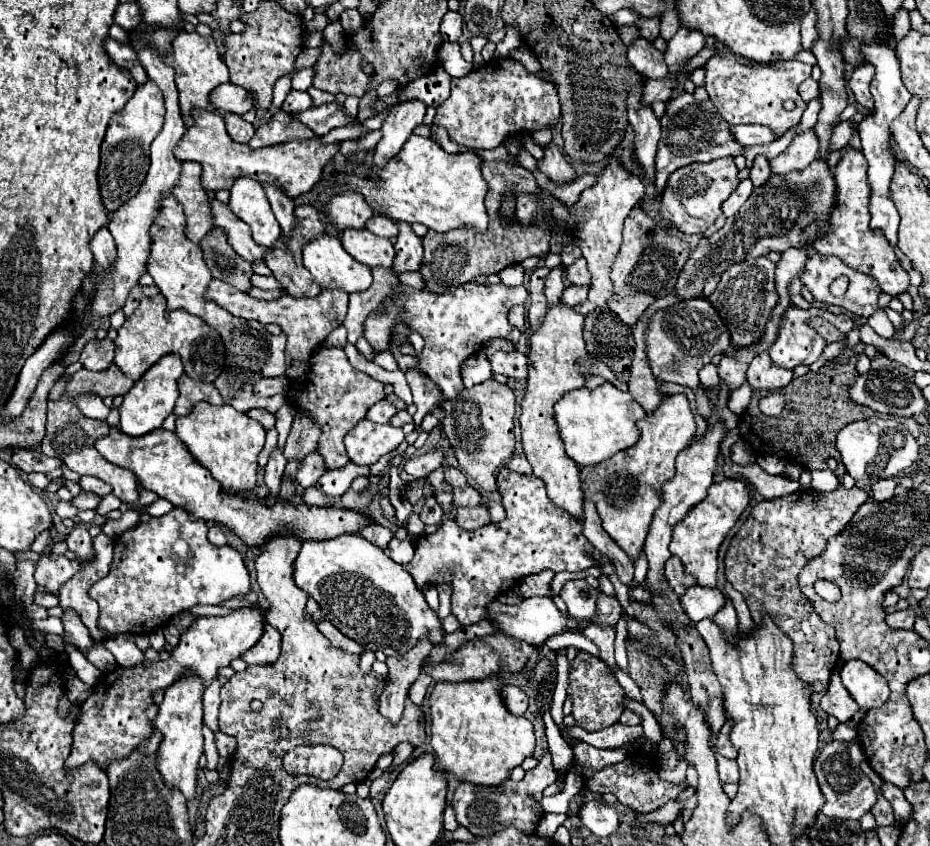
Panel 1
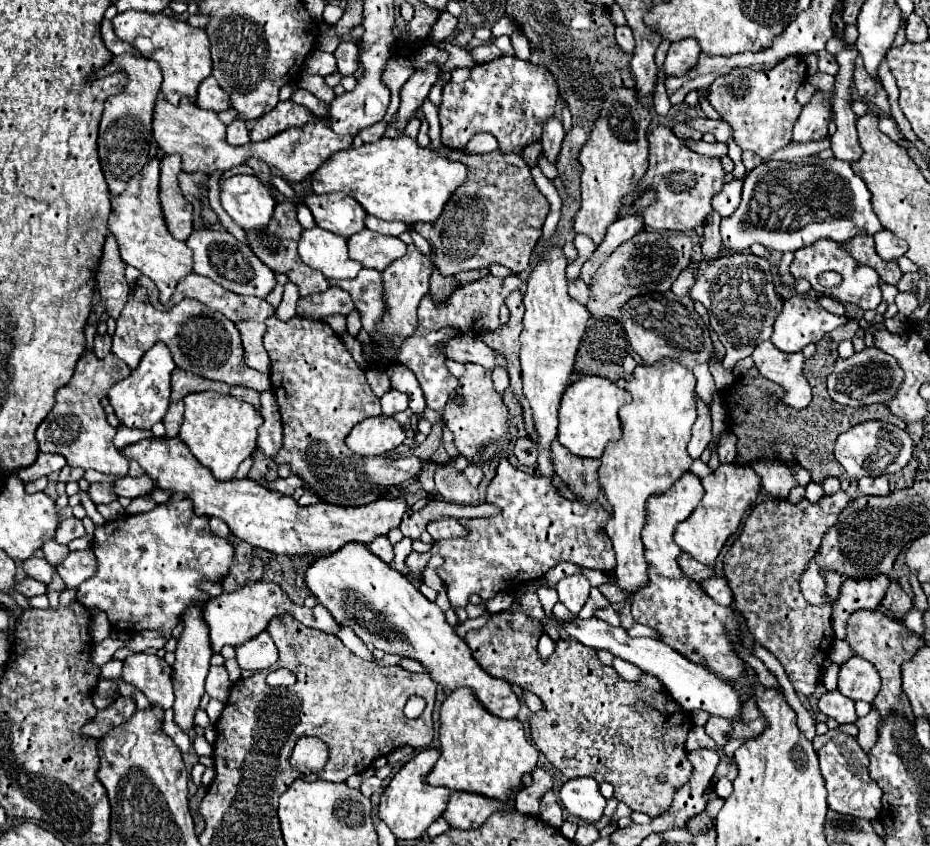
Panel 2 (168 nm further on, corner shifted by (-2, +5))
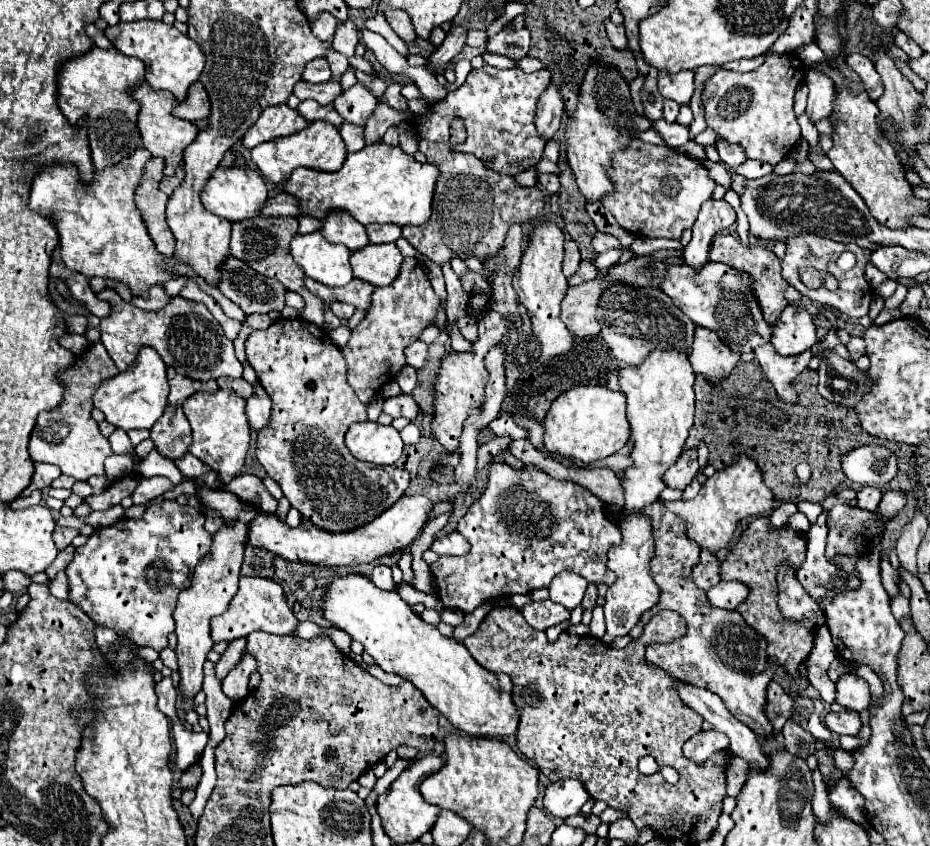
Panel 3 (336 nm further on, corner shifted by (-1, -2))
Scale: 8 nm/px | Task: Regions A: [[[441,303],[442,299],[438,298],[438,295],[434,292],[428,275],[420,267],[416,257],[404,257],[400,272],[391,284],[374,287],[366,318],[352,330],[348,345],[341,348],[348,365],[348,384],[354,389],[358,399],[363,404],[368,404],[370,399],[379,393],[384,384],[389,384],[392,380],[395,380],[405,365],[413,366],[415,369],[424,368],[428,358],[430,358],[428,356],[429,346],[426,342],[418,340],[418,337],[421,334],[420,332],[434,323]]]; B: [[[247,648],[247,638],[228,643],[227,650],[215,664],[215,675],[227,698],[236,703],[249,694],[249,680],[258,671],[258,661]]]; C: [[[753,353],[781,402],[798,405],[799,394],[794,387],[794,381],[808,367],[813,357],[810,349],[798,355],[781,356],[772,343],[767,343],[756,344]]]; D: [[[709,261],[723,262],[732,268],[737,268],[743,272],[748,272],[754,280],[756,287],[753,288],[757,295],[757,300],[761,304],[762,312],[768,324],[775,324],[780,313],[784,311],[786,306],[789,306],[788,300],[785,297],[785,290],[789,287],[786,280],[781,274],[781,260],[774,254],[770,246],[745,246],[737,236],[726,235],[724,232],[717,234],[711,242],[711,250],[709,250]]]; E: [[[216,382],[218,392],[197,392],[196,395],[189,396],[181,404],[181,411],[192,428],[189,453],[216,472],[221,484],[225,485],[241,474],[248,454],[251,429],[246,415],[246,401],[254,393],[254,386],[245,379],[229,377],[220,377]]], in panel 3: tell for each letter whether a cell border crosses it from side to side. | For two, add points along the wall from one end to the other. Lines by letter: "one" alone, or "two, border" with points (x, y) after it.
A: two, border (417, 340), (404, 350), (407, 364)
B: two, border (245, 650), (232, 667), (221, 683)
C: one
D: one
E: two, border (219, 388), (233, 390), (245, 401)

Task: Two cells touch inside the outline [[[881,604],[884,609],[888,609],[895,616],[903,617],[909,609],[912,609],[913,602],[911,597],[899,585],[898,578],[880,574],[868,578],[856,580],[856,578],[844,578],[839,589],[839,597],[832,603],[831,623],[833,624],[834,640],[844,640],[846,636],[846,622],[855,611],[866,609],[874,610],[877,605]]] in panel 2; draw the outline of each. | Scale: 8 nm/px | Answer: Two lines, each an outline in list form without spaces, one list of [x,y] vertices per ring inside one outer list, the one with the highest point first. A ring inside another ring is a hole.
[[[880,574],[856,580],[844,578],[839,589],[839,597],[832,603],[831,623],[834,640],[844,640],[846,622],[855,611],[874,610],[881,604],[889,587],[889,575]]]
[[[889,575],[889,587],[887,587],[887,592],[881,600],[881,605],[884,609],[888,609],[895,616],[903,617],[907,614],[909,609],[912,609],[913,602],[911,597],[899,585],[898,578]]]

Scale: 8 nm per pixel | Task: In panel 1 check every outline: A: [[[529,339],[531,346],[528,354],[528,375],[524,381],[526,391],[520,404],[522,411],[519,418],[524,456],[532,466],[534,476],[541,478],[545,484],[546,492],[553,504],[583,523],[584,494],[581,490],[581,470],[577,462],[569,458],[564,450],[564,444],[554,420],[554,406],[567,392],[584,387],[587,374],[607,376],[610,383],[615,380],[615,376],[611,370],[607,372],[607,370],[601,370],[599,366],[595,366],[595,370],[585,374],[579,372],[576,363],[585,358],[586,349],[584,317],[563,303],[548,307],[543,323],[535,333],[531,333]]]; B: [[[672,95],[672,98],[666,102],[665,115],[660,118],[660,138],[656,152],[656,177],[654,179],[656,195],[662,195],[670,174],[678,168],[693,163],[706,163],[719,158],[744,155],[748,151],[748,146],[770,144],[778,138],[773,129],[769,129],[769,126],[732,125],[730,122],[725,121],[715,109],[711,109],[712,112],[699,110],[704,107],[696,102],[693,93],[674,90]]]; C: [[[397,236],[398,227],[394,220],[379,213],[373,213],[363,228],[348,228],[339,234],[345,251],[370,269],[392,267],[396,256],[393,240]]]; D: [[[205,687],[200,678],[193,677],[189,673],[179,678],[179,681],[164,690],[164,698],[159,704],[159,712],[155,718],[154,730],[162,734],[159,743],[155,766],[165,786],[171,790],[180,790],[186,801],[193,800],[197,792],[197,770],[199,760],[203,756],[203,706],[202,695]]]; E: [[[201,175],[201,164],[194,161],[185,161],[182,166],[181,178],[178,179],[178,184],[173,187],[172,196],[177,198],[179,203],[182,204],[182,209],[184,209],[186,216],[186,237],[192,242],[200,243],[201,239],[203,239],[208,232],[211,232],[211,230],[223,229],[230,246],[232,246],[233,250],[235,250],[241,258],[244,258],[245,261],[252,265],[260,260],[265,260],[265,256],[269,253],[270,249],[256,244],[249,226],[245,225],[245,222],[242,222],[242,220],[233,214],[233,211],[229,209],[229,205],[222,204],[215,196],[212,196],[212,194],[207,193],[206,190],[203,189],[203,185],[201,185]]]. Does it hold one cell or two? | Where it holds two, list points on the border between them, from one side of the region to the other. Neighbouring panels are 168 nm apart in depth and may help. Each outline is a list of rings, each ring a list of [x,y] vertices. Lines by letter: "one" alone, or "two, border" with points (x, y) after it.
A: one
B: two, border (732, 125), (733, 136), (747, 147)
C: two, border (364, 227), (376, 235), (388, 237), (392, 240)
D: one
E: two, border (211, 195), (209, 208), (214, 228)

